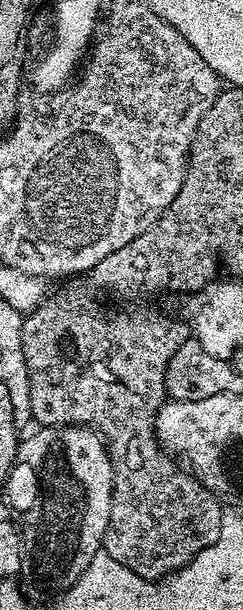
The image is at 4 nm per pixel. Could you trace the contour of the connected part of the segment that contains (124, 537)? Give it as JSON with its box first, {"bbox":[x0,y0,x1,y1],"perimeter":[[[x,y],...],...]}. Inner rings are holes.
{"bbox":[23,286,223,580],"perimeter":[[[69,286],[62,294],[46,297],[45,301],[36,309],[28,311],[24,315],[23,324],[23,360],[27,360],[27,376],[31,376],[31,412],[32,421],[38,427],[42,426],[87,426],[97,431],[105,439],[105,445],[109,451],[109,459],[113,461],[113,484],[111,487],[111,516],[109,517],[109,527],[105,533],[103,543],[104,553],[110,554],[116,562],[131,568],[139,576],[150,580],[160,580],[174,570],[184,568],[192,558],[203,548],[215,544],[219,540],[221,531],[221,515],[223,513],[223,503],[200,482],[193,477],[188,469],[176,466],[178,463],[163,449],[157,440],[155,423],[157,412],[165,405],[167,395],[165,392],[165,373],[171,364],[171,356],[175,356],[183,343],[187,340],[187,326],[181,322],[176,322],[173,318],[168,318],[165,314],[160,314],[157,310],[133,310],[130,314],[104,314],[99,307],[93,306],[89,299],[89,294],[81,286]]]}

